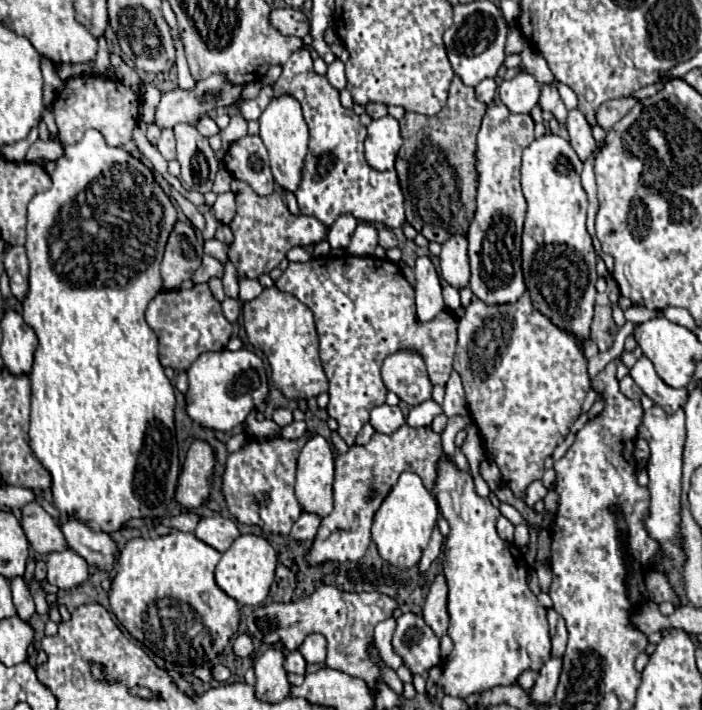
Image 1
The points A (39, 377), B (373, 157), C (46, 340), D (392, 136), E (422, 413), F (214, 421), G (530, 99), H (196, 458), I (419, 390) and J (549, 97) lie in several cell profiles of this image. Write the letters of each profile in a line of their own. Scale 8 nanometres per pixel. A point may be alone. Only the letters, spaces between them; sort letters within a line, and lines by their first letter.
A C
B D
E
F
G
H
I
J

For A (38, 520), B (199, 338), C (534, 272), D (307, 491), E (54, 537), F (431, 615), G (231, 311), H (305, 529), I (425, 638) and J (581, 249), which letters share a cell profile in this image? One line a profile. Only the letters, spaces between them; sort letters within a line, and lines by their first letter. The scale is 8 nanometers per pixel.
A E
B
C J
D
F
G
H
I

